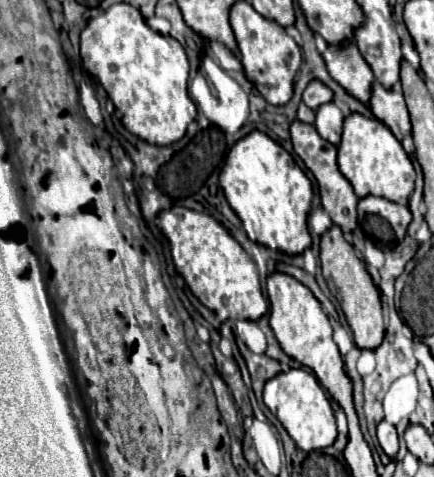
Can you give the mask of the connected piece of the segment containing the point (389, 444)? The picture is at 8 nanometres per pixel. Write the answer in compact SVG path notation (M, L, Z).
M381 420L377 426L377 438L379 438L379 444L389 458L393 458L399 452L399 438L397 438L397 430L393 424Z

